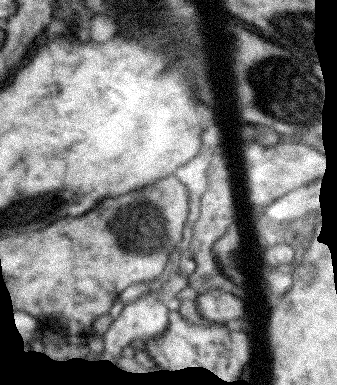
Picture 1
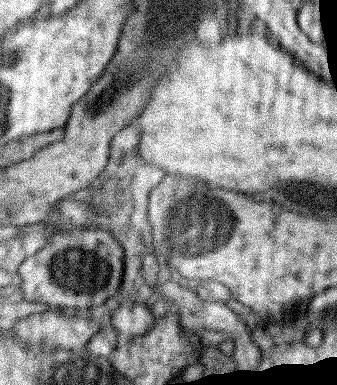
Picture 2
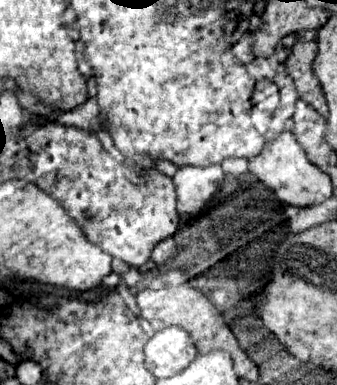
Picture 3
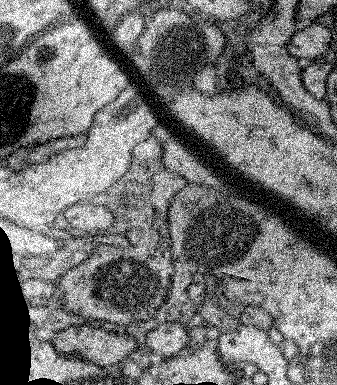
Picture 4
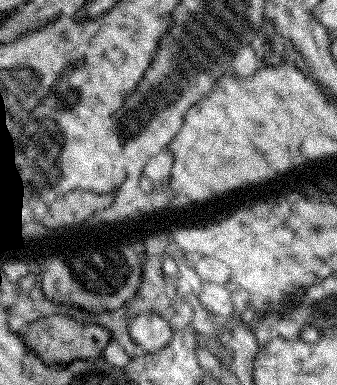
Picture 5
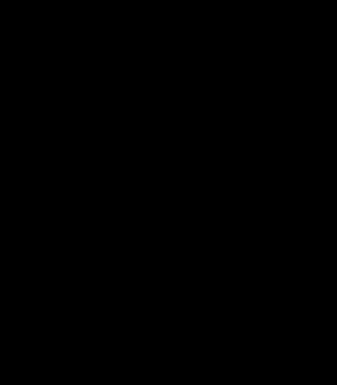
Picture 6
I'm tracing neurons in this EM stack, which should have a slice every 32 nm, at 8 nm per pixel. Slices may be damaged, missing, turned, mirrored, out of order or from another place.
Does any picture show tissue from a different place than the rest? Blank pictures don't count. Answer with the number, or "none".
3

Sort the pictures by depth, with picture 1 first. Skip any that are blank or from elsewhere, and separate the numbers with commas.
1, 4, 2, 5

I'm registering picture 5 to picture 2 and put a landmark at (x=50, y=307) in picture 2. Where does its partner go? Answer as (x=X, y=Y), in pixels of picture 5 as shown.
(x=68, y=306)

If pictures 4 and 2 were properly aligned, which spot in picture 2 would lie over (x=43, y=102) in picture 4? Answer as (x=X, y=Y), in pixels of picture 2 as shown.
(x=17, y=102)

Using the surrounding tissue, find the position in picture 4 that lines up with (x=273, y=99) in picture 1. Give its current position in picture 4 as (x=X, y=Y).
(x=11, y=120)

